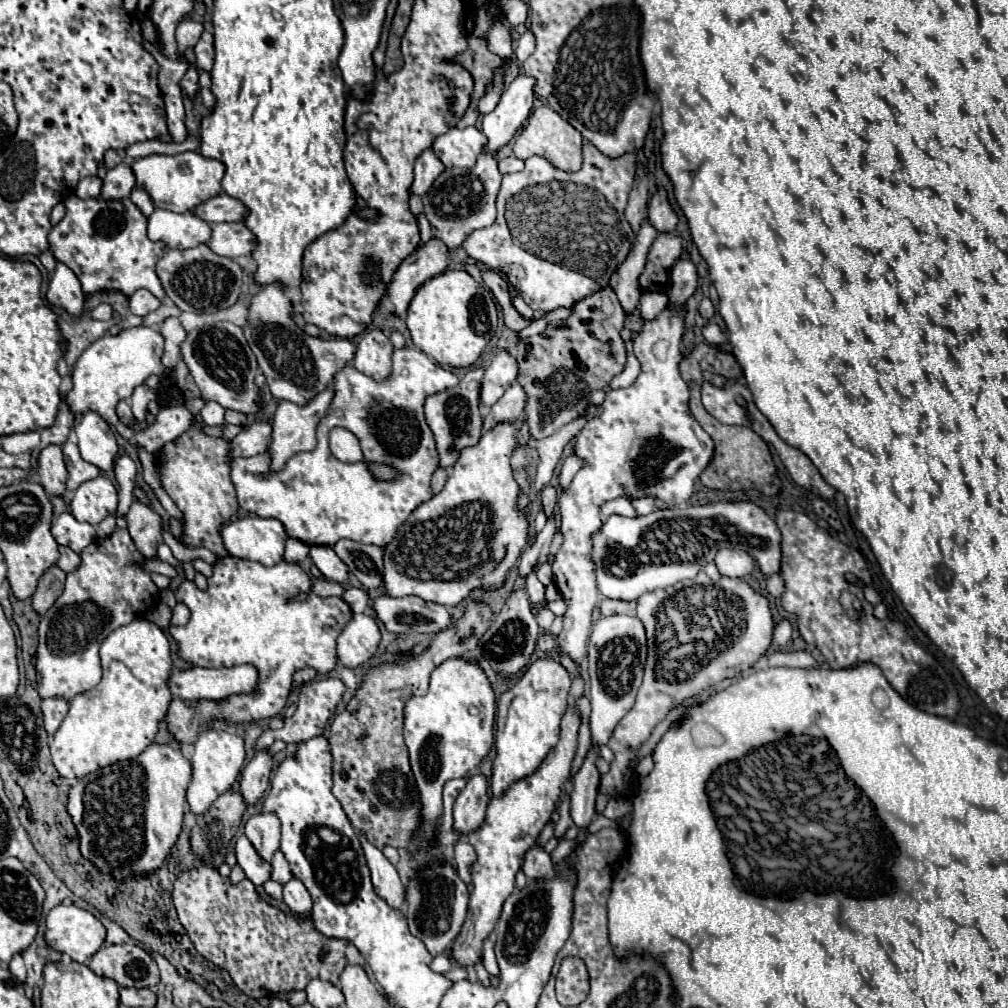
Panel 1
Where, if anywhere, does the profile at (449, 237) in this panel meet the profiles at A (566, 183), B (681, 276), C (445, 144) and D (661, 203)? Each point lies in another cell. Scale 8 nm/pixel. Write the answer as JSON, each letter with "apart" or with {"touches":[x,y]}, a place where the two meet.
{"A":{"touches":[495,214]},"B":"apart","C":{"touches":[466,167]},"D":"apart"}

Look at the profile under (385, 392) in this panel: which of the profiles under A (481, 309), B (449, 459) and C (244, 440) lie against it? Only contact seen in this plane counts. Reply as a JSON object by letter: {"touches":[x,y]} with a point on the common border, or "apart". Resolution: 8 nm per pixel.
{"A":{"touches":[432,358]},"B":{"touches":[426,420]},"C":{"touches":[249,456]}}

